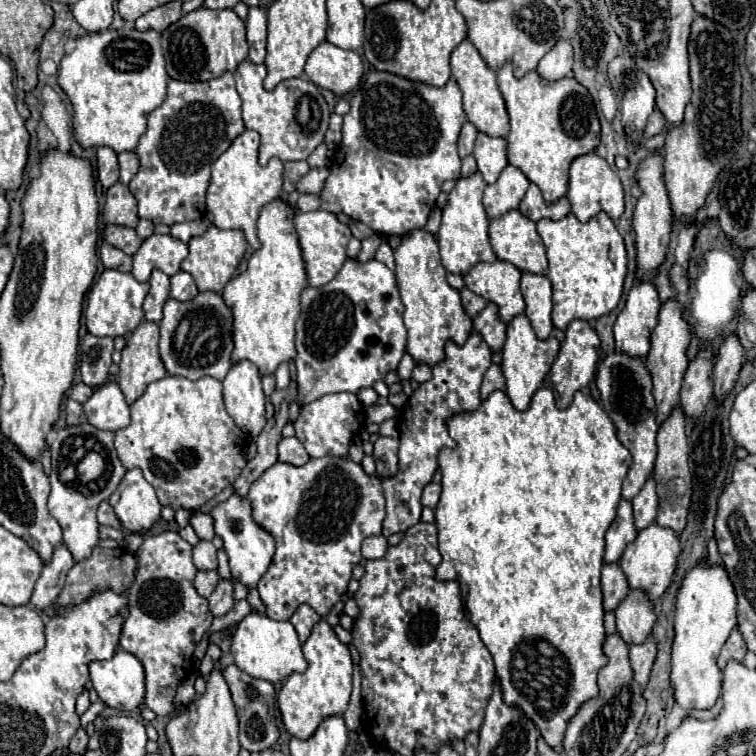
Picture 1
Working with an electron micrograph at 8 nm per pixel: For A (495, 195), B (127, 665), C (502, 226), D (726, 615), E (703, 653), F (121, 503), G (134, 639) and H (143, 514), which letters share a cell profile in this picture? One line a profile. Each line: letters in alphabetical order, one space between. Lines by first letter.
A
B
C
D E
F H
G

